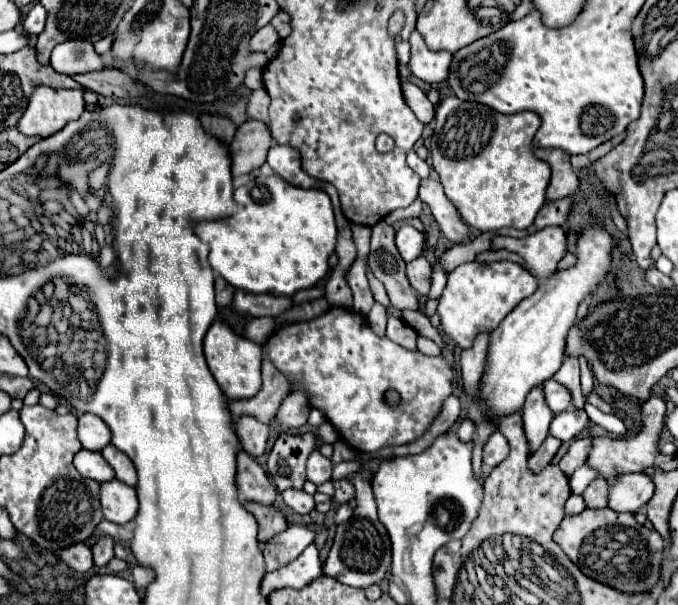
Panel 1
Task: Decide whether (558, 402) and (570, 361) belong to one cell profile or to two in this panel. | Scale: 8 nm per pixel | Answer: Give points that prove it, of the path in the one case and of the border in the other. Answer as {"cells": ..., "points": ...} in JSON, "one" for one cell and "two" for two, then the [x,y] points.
{"cells":"two","points":[[554,378],[559,383],[562,383],[562,386],[567,386],[570,389],[570,396],[573,396],[572,406]]}

